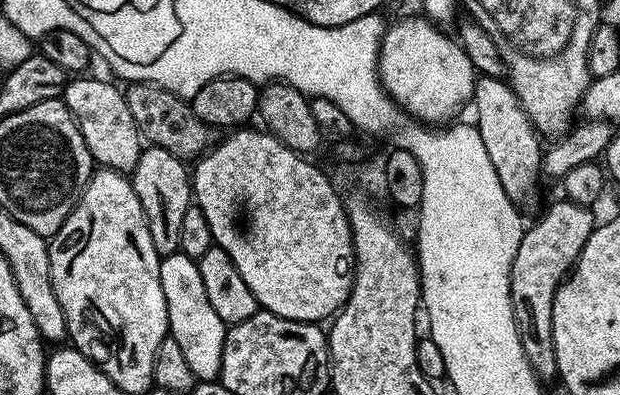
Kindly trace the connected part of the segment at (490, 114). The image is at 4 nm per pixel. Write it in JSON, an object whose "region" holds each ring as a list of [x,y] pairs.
{"region":[[[480,76],[476,80],[474,105],[474,124],[485,142],[485,152],[497,170],[497,179],[501,179],[501,187],[505,187],[505,195],[509,195],[509,199],[519,207],[533,204],[539,193],[544,150],[539,149],[541,137],[529,115],[521,107],[510,84],[493,77]]]}

